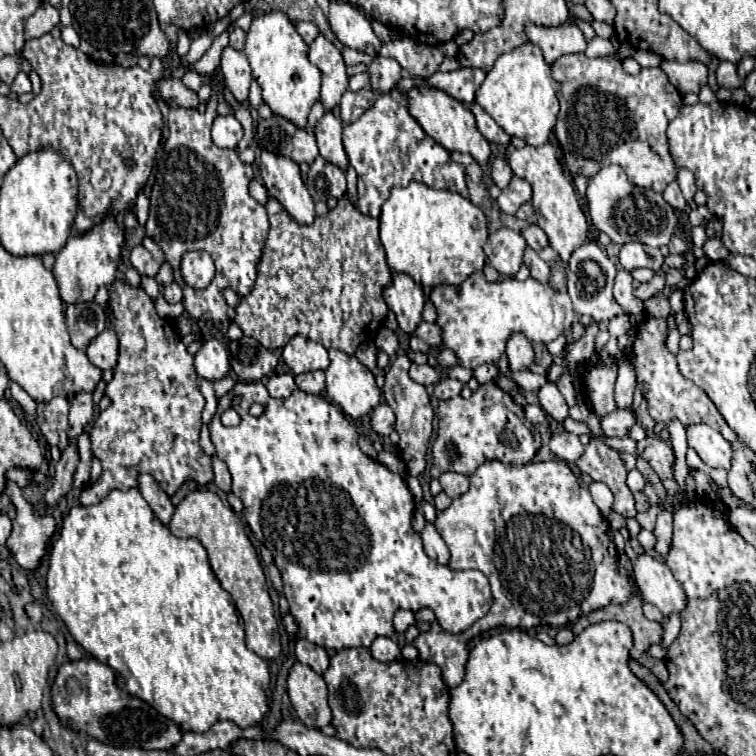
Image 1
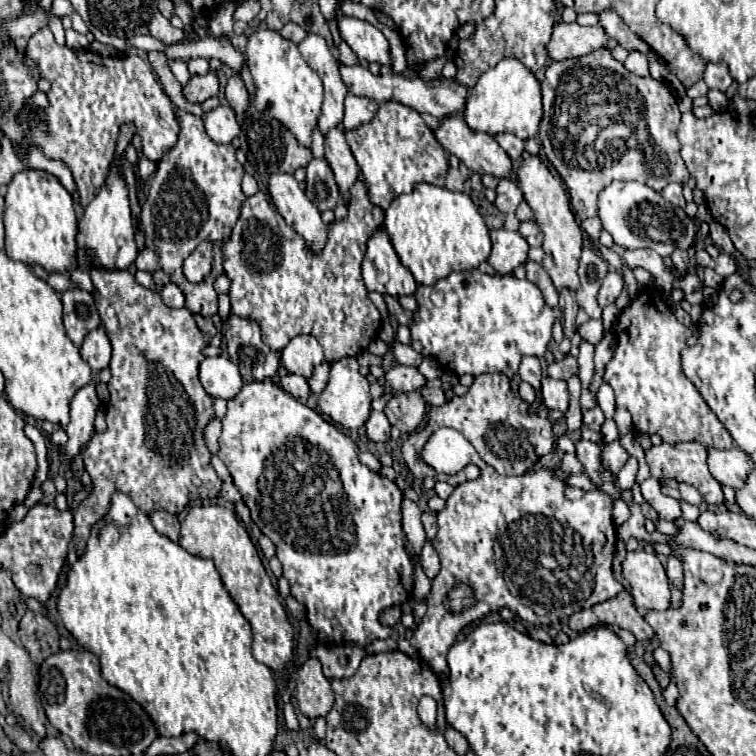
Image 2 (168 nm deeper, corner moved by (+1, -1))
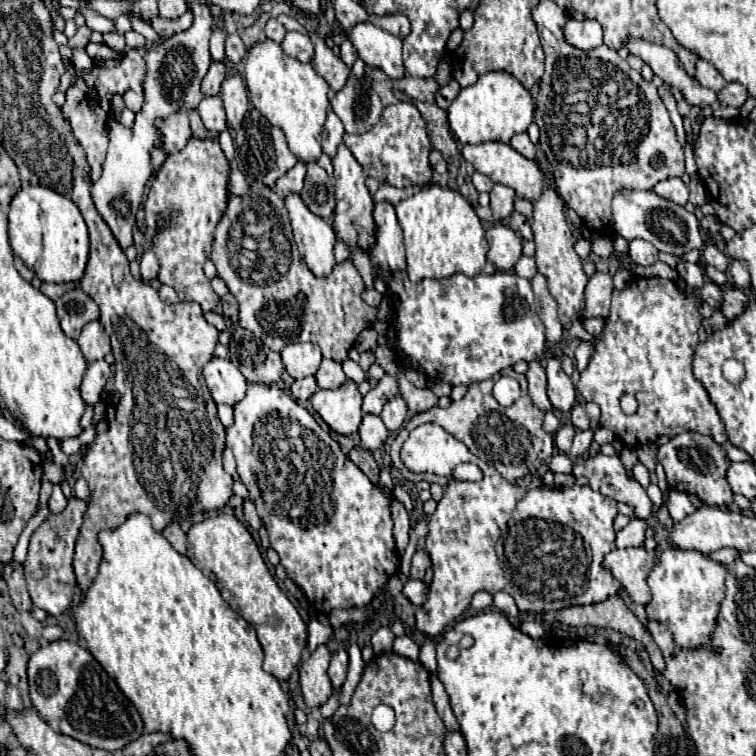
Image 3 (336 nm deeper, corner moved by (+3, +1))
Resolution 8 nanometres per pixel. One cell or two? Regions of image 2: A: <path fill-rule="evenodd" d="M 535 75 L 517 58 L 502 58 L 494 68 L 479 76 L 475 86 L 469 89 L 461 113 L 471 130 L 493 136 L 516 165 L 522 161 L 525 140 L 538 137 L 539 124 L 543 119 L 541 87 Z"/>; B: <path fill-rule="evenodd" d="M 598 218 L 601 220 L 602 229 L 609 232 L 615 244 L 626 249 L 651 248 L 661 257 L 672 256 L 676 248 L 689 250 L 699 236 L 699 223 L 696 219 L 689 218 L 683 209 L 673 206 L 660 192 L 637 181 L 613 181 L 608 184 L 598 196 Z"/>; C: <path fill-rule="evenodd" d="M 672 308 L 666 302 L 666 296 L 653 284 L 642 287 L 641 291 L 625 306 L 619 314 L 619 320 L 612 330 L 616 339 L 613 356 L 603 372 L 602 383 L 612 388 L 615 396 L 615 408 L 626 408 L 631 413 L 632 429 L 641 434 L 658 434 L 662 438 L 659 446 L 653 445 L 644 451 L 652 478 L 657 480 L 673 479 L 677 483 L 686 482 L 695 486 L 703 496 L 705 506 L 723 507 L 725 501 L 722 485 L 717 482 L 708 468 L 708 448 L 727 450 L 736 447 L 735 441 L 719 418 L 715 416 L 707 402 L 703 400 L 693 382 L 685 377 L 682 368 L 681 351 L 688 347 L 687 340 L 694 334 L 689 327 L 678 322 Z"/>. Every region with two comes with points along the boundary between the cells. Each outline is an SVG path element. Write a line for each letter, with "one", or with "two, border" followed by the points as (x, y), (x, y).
A: two, border (494, 137), (497, 133), (509, 132), (514, 133), (524, 141)
B: one
C: two, border (662, 443), (696, 440), (707, 449)

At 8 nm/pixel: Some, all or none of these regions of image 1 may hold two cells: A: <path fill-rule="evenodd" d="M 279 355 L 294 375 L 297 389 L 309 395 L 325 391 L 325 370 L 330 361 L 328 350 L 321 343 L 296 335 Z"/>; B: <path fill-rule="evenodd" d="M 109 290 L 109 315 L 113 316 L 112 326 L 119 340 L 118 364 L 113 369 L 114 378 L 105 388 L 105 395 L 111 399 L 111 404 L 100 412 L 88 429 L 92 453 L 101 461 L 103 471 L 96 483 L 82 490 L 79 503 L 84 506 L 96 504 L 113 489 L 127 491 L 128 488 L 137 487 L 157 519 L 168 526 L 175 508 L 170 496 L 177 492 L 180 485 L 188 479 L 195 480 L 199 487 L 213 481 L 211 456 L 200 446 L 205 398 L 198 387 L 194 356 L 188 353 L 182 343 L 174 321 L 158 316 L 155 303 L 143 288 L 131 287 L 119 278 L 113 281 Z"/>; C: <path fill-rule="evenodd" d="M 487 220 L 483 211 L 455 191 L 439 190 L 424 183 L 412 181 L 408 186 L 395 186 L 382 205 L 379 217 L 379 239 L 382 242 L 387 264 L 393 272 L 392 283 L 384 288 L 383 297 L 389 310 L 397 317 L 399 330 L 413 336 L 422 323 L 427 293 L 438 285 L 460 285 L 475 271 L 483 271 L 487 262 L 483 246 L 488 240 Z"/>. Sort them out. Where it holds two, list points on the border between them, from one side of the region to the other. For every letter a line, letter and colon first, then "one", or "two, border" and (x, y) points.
A: two, border (324, 370), (308, 370), (294, 375)
B: two, border (137, 486), (137, 475), (140, 472), (145, 472), (169, 496)
C: two, border (393, 273), (401, 272), (407, 274), (425, 289)

